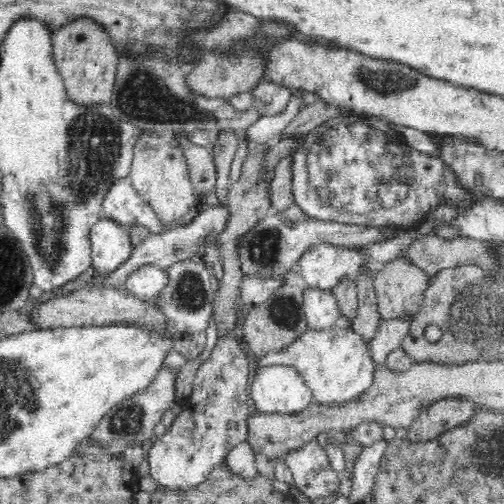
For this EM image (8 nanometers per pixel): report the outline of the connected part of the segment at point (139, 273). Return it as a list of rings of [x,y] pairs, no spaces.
[[[146,264],[132,272],[124,283],[124,289],[140,301],[154,300],[166,286],[168,277],[165,270]]]

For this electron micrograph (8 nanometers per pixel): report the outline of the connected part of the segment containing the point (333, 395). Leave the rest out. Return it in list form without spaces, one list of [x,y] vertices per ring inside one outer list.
[[[341,323],[325,330],[308,330],[282,352],[279,350],[271,352],[261,358],[253,358],[251,362],[253,373],[266,366],[294,367],[312,392],[313,402],[330,406],[342,406],[346,402],[361,398],[372,386],[376,370],[379,368],[372,357],[369,342],[353,327],[346,327]]]

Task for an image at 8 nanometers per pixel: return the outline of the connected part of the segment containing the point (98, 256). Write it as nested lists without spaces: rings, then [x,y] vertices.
[[[100,218],[89,234],[91,271],[101,274],[114,272],[131,256],[128,227],[108,218]]]

